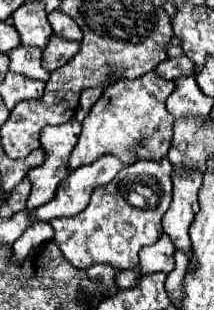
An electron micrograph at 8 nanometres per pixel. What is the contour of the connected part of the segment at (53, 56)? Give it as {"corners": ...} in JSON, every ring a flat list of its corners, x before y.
{"corners":[[53,34,51,42,43,50,43,66,49,72,53,72,59,66,67,64,79,50,81,50,81,42,71,42,71,40,65,40,65,38]]}

